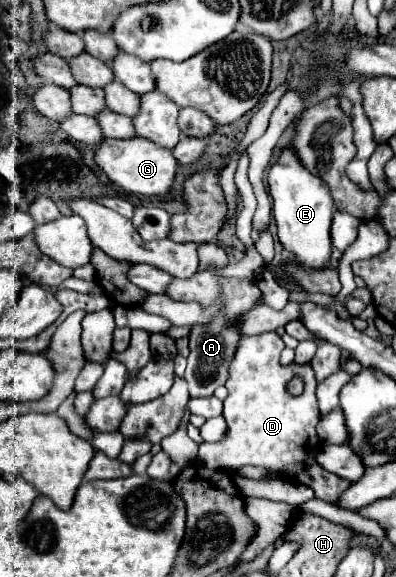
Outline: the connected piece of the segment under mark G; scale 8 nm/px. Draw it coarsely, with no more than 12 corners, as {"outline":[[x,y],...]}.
{"outline":[[141,136],[103,140],[95,162],[127,192],[165,196],[177,160]]}

